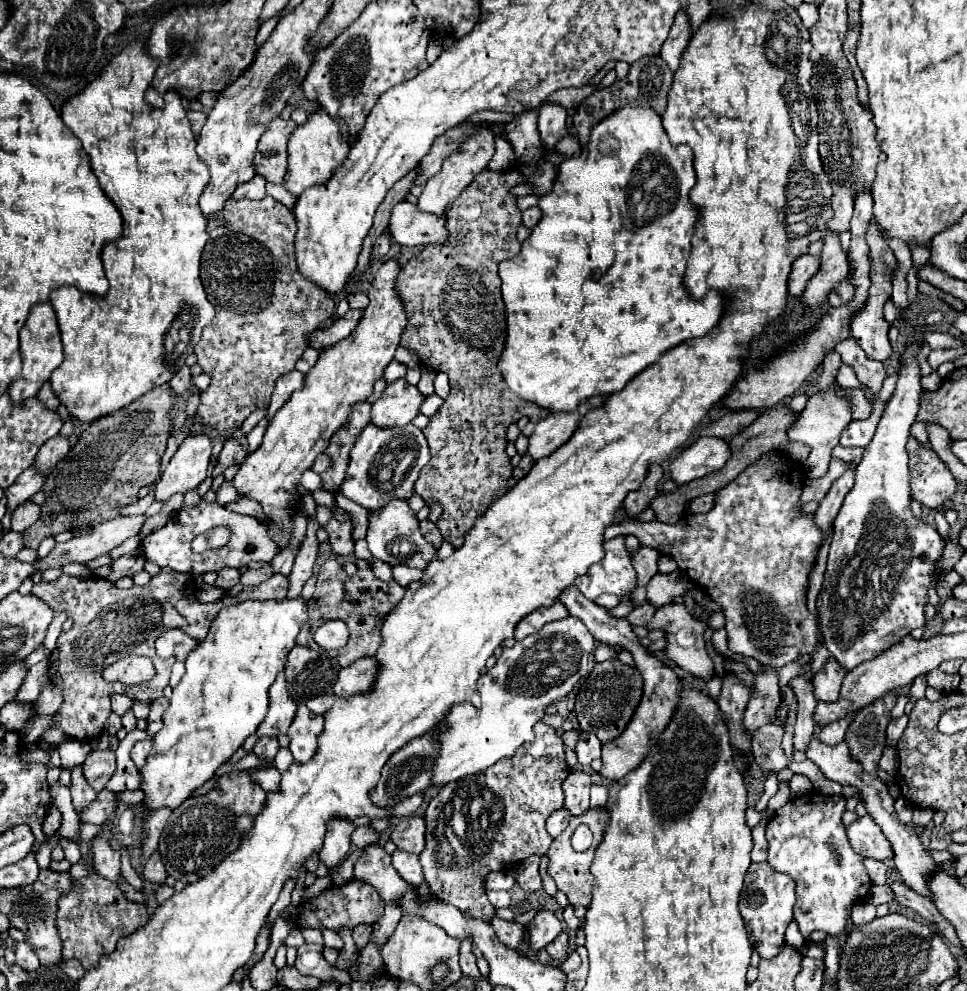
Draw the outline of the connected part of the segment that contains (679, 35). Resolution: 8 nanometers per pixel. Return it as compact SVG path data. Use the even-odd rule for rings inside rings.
M680 8L676 18L674 18L674 24L672 24L672 30L670 30L670 36L668 40L664 42L662 46L662 58L666 60L666 64L676 70L678 64L680 64L680 56L688 44L692 36L692 28L690 28L690 20L688 20L688 14L686 14L686 8Z

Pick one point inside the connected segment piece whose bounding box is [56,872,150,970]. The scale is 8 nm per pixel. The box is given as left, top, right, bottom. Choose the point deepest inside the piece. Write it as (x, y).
(90, 922)

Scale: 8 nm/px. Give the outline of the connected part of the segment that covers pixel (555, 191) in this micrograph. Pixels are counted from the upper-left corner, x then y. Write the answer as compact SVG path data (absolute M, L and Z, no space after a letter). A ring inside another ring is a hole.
M628 104L612 116L606 116L596 128L590 132L590 140L586 148L578 156L568 158L558 166L558 176L552 184L552 190L544 194L538 202L542 212L540 222L532 228L532 234L522 242L520 254L500 264L500 278L502 278L502 296L506 304L506 320L508 320L508 338L506 348L500 358L500 372L508 388L524 400L536 402L542 408L550 408L552 412L572 412L578 408L580 402L592 396L610 396L620 392L628 380L640 374L644 368L654 364L666 350L690 340L704 336L712 330L726 312L726 296L722 294L706 294L704 298L692 298L684 286L684 270L690 256L690 238L698 220L698 208L690 202L690 188L694 184L694 166L692 166L692 150L686 144L678 148L670 144L668 134L662 126L662 116L652 112L648 106Z

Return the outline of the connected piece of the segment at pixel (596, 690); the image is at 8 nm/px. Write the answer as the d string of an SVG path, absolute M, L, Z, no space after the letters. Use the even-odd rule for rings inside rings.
M618 658L600 662L584 678L576 694L574 710L578 718L578 728L596 734L600 742L610 742L618 738L620 732L624 732L640 698L642 698L642 674L636 668L622 664Z

